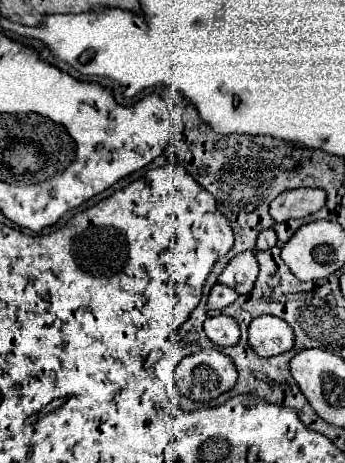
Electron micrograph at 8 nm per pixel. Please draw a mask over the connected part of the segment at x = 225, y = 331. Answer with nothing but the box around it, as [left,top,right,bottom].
[204,315,240,345]

